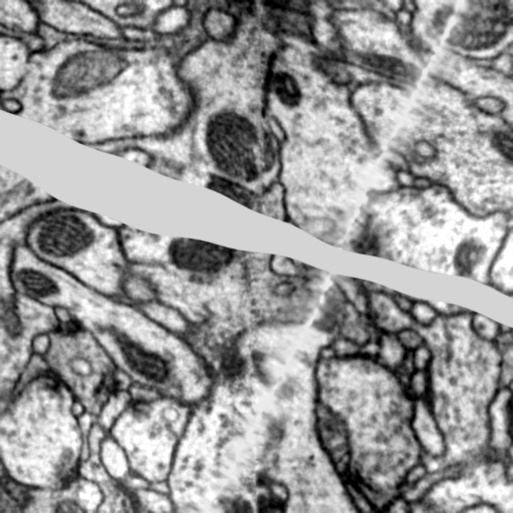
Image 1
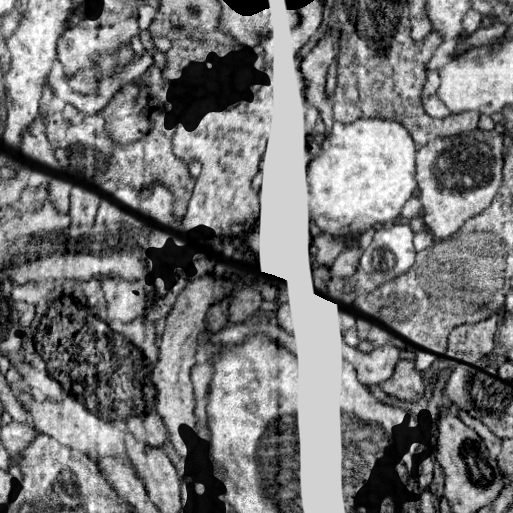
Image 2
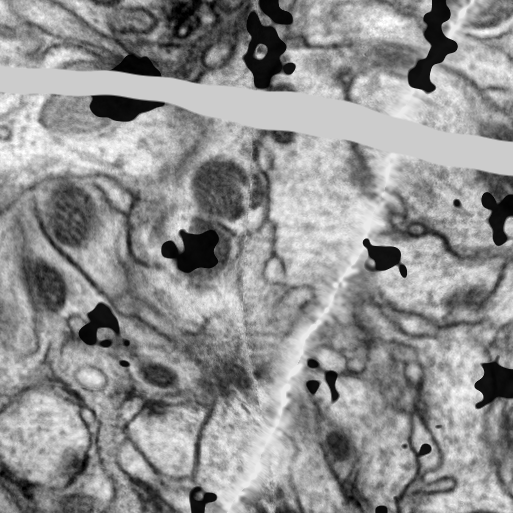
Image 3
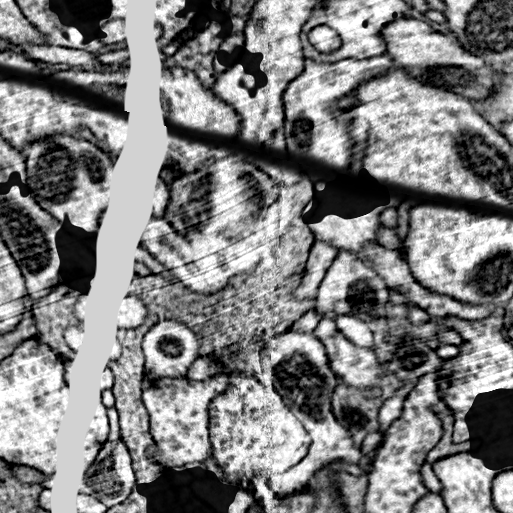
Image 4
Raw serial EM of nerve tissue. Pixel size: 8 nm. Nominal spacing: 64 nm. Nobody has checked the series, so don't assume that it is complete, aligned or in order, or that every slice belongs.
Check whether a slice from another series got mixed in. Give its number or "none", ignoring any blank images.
2

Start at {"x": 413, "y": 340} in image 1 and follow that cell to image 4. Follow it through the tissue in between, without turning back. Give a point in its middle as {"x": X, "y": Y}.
{"x": 450, "y": 338}

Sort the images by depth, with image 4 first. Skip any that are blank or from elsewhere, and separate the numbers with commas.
4, 3, 1

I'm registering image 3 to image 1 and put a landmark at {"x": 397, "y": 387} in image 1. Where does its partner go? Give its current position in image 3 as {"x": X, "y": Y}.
{"x": 391, "y": 401}

